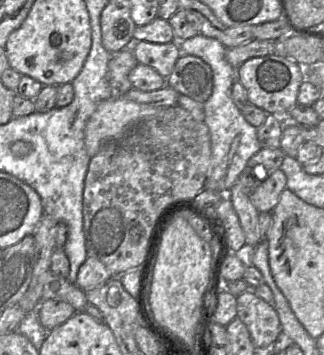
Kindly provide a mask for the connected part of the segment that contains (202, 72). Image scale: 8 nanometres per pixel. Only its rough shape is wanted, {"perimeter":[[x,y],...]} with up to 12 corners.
{"perimeter":[[181,55],[167,78],[179,94],[204,104],[213,74],[201,58]]}

